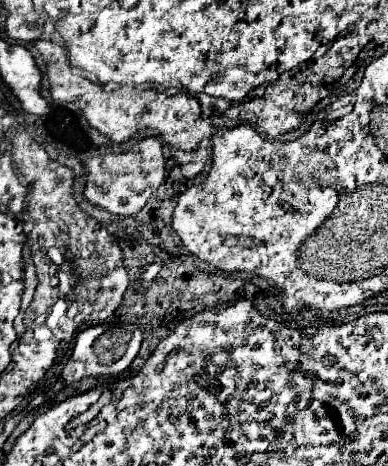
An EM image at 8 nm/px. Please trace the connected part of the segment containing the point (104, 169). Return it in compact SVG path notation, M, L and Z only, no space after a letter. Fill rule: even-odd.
M145 138L133 146L131 152L123 152L119 156L107 154L103 158L93 158L85 162L87 168L87 186L85 198L111 214L133 216L137 214L151 194L161 186L165 172L165 158L161 152L161 142L157 138Z

